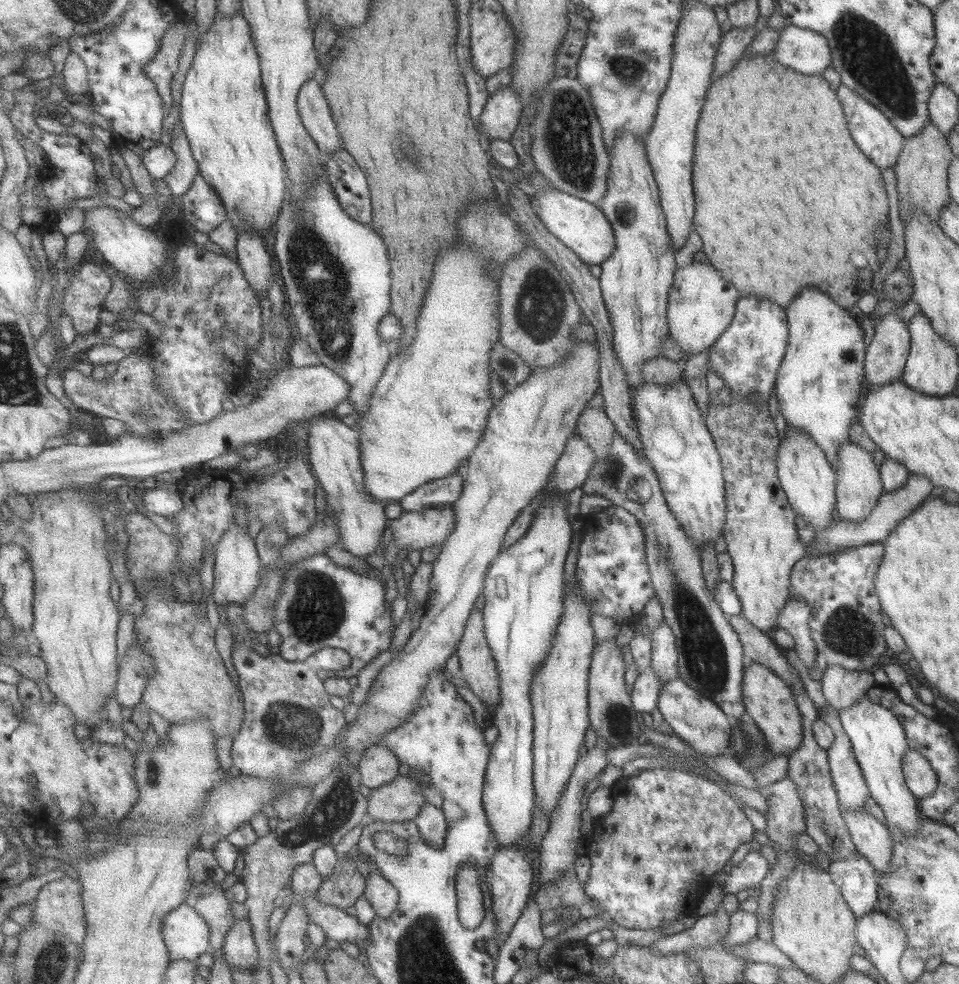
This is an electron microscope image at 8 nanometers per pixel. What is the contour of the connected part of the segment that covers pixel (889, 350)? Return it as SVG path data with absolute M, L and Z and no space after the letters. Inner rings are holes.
M900 308L882 316L882 323L865 354L866 388L894 383L903 376L911 348L908 320L900 317Z

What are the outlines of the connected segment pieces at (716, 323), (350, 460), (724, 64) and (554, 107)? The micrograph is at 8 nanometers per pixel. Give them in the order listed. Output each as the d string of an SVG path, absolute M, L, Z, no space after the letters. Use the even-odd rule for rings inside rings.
M692 261L678 267L668 298L669 336L679 352L688 356L704 352L724 334L736 314L740 293L731 282L724 280L711 263Z
M324 415L313 418L308 424L308 428L310 433L310 460L320 478L321 486L327 493L329 506L335 512L335 518L339 520L341 538L343 538L341 544L356 556L368 558L368 556L376 554L378 548L381 548L380 544L383 544L384 532L391 526L391 520L388 519L388 514L386 514L386 505L383 505L381 500L368 490L367 470L364 468L362 457L361 433L343 422L342 417L328 418Z
M755 24L748 28L734 28L728 31L720 41L714 59L714 68L711 72L711 82L724 76L737 62L743 58L745 48L757 35Z
M567 76L557 78L546 92L542 99L541 112L532 128L532 133L536 134L532 142L532 154L536 167L555 182L558 189L599 205L608 193L607 179L611 170L611 159L607 145L603 141L603 127L599 117L596 116L591 93L577 78Z

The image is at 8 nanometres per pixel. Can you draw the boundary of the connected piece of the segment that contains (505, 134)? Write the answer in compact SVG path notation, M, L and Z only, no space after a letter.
M510 86L496 91L484 114L476 120L481 134L485 132L496 140L512 140L514 132L520 128L520 118L526 107L523 103L522 97Z

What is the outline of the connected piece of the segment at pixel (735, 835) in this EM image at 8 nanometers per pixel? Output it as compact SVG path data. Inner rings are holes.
M650 767L626 779L625 790L616 796L613 809L604 816L604 834L582 842L592 860L589 879L582 884L585 893L604 908L610 920L626 929L657 930L680 917L696 917L702 880L723 870L738 847L754 839L750 820L720 785L696 772Z

